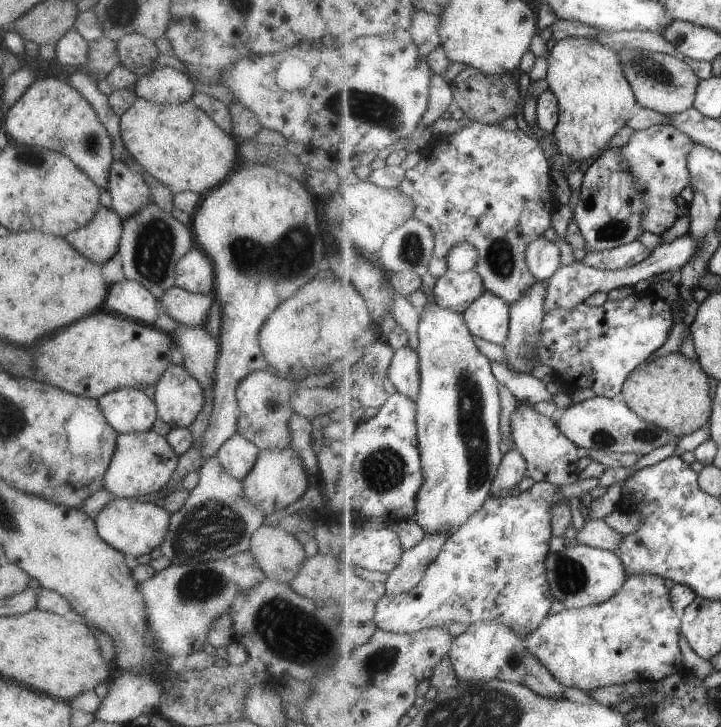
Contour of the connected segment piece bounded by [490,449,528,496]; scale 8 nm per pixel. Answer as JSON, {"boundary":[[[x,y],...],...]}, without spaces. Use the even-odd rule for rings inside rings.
{"boundary":[[[509,450],[504,456],[504,462],[500,464],[500,470],[493,481],[491,494],[504,492],[517,486],[527,476],[528,462],[518,450]]]}

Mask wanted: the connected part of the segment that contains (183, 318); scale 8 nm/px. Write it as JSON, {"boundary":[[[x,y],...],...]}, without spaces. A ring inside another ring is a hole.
{"boundary":[[[179,287],[165,289],[158,302],[159,310],[177,323],[188,327],[204,326],[213,294],[190,293]]]}

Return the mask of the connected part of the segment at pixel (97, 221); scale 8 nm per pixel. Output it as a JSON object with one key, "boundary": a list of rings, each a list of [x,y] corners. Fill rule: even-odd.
{"boundary":[[[99,206],[84,227],[69,232],[65,240],[87,260],[99,266],[118,252],[122,219],[111,208]]]}

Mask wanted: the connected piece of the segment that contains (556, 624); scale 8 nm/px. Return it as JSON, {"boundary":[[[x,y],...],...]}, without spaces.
{"boundary":[[[641,573],[628,576],[623,588],[621,588],[614,597],[611,597],[604,603],[599,603],[598,605],[587,605],[581,608],[567,608],[555,615],[549,615],[548,618],[544,620],[544,623],[525,639],[527,640],[528,651],[533,653],[533,656],[538,657],[553,673],[553,676],[561,684],[564,684],[565,688],[575,687],[590,693],[598,688],[624,685],[633,681],[660,681],[666,676],[686,671],[683,666],[683,654],[681,654],[681,648],[679,648],[679,640],[681,640],[681,634],[679,633],[681,633],[682,615],[683,613],[677,612],[672,605],[671,589],[665,586],[665,579],[662,576],[653,573]]]}

